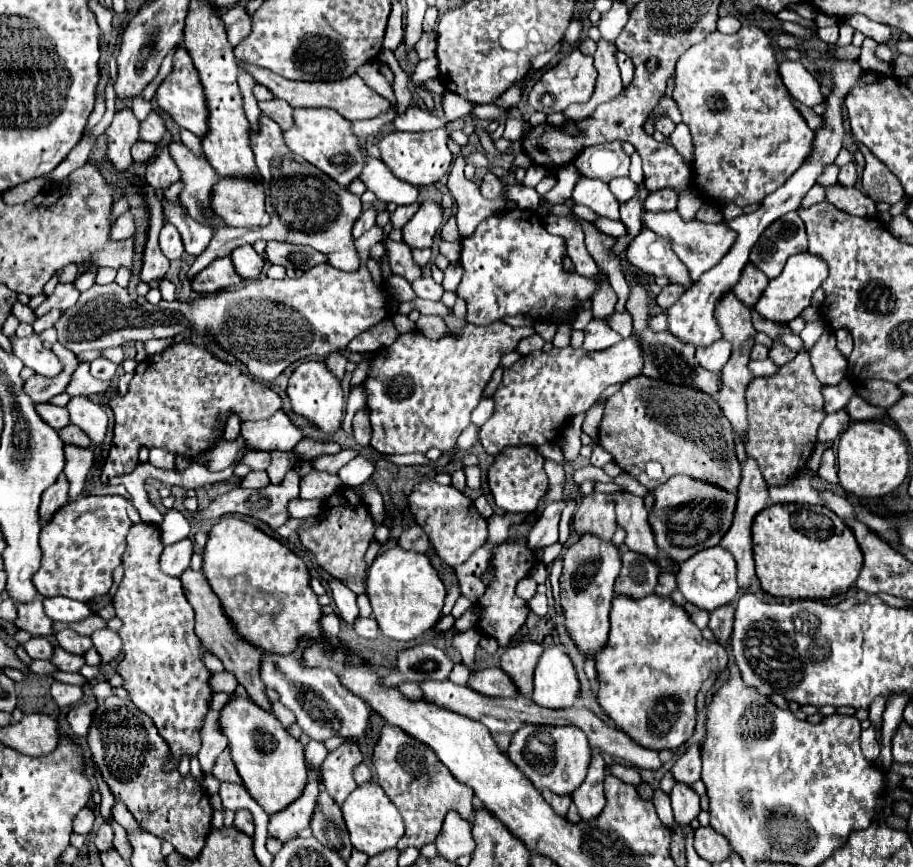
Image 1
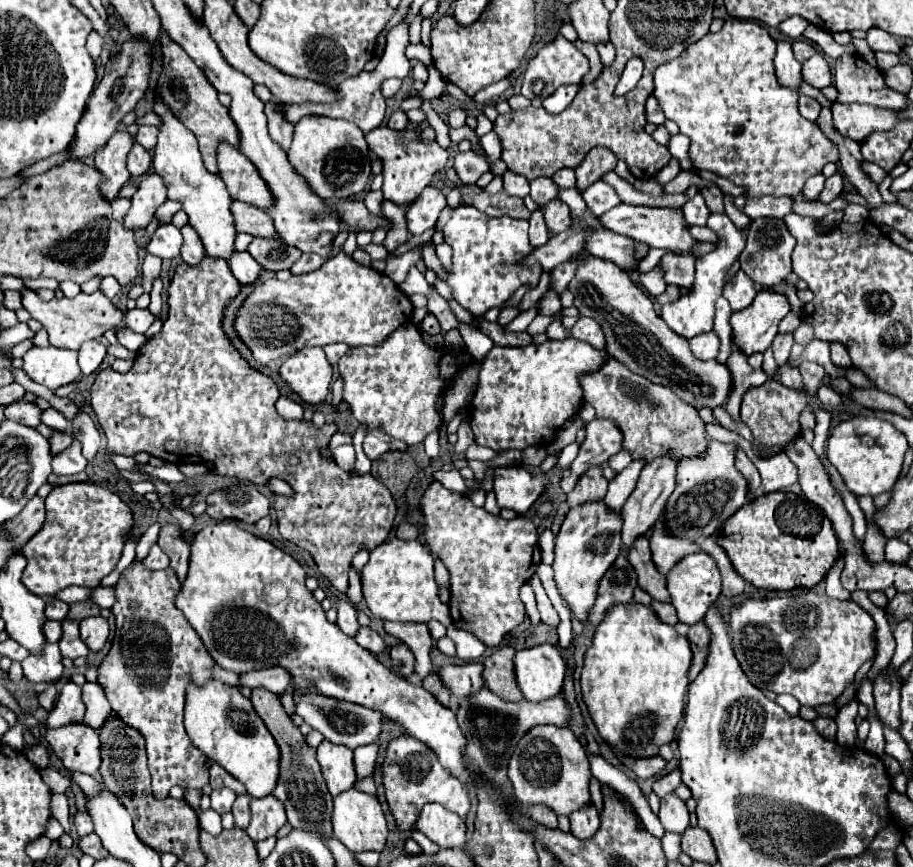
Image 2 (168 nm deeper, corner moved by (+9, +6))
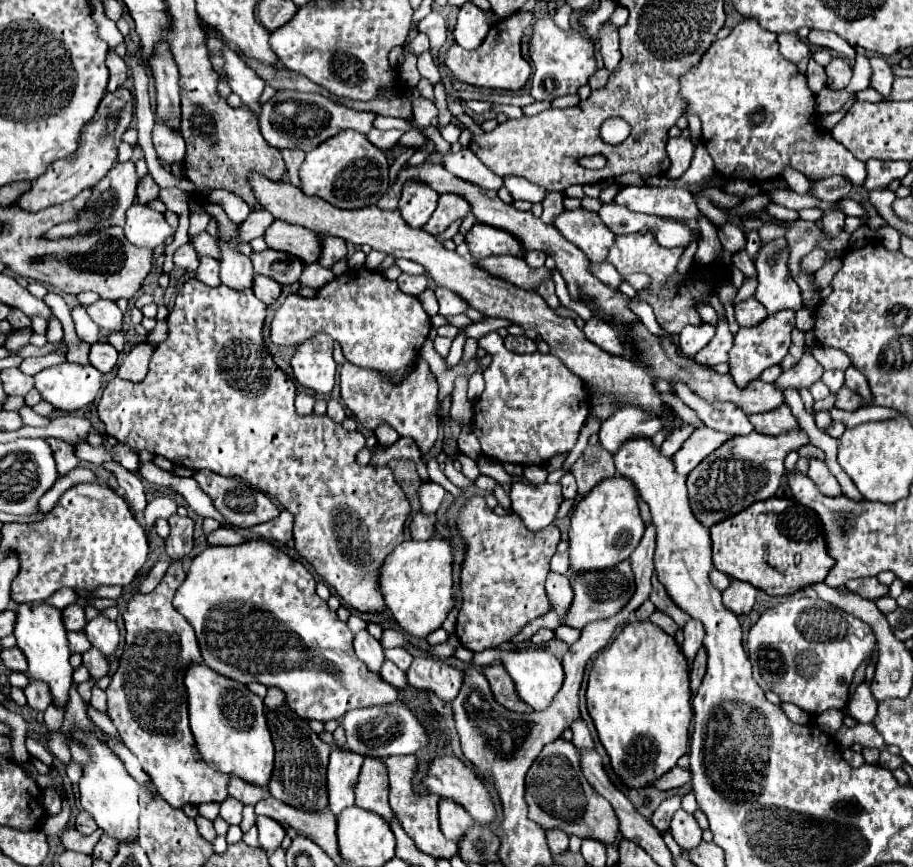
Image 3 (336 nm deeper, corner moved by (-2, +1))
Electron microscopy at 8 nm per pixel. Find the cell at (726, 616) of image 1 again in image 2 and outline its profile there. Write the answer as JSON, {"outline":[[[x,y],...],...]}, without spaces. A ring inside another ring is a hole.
{"outline":[[[704,621],[694,623],[688,631],[688,641],[692,643],[692,649],[694,649],[694,661],[692,661],[692,667],[688,671],[688,677],[694,679],[702,671],[702,667],[708,659],[708,653],[710,653],[710,629],[708,629],[708,625]]]}

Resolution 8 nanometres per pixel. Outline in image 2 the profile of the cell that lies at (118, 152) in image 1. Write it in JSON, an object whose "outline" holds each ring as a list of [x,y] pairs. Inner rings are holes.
{"outline":[[[118,129],[110,141],[94,155],[94,167],[102,171],[102,193],[108,201],[114,201],[118,195],[118,189],[130,179],[130,173],[126,169],[126,153],[132,145],[132,135],[124,129]]]}

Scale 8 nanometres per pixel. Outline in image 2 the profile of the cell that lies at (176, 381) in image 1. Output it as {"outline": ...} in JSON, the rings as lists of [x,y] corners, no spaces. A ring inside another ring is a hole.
{"outline":[[[204,257],[198,265],[180,263],[170,283],[170,311],[162,331],[138,349],[134,365],[128,373],[102,369],[92,385],[92,409],[106,433],[106,455],[136,455],[146,451],[168,463],[206,463],[214,461],[220,475],[232,475],[264,485],[270,477],[288,481],[294,489],[294,499],[276,497],[274,509],[278,515],[280,535],[294,545],[306,549],[316,561],[320,573],[340,591],[348,589],[348,569],[352,557],[360,547],[374,549],[384,543],[392,531],[396,517],[396,503],[390,491],[372,475],[356,475],[342,471],[334,461],[320,457],[320,449],[328,449],[330,437],[338,431],[336,425],[316,429],[308,421],[286,421],[278,417],[274,403],[280,393],[276,383],[252,369],[246,359],[230,345],[220,321],[228,299],[240,291],[238,279],[232,275],[222,257]]]}

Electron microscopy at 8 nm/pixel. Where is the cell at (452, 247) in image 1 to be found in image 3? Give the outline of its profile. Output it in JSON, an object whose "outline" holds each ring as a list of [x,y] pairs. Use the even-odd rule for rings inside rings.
{"outline":[[[401,274],[401,276],[397,278],[397,284],[399,284],[399,288],[401,288],[405,294],[419,296],[419,294],[427,288],[427,276],[411,276],[411,274]]]}

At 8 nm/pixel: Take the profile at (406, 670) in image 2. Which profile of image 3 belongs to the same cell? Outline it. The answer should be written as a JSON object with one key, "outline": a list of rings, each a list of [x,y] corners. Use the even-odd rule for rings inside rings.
{"outline":[[[391,648],[391,650],[385,650],[385,658],[391,660],[399,670],[407,670],[409,664],[413,662],[413,656],[405,650],[405,648]]]}

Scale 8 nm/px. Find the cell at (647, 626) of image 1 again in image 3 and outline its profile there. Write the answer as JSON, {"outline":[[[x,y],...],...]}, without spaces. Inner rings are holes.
{"outline":[[[629,622],[611,646],[593,660],[587,684],[587,712],[593,718],[599,740],[611,758],[611,768],[627,788],[647,788],[667,774],[687,752],[689,722],[693,718],[689,702],[689,670],[673,636],[651,622]]]}

